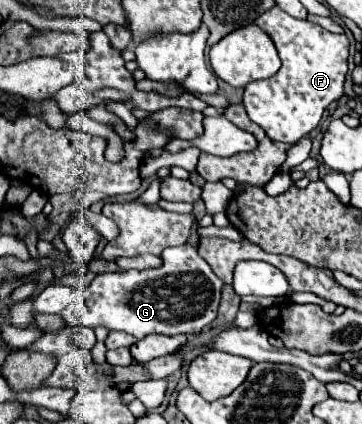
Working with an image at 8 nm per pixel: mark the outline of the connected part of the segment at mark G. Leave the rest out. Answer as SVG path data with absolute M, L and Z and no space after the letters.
M183 244L175 248L163 250L163 266L155 270L125 270L115 274L97 274L95 280L85 288L85 312L71 314L67 318L69 326L85 324L89 328L107 326L109 330L121 330L137 340L149 336L149 334L199 334L205 326L209 326L217 318L217 308L221 300L221 288L223 282L213 274L211 266L205 262L203 256L199 256L197 246Z

